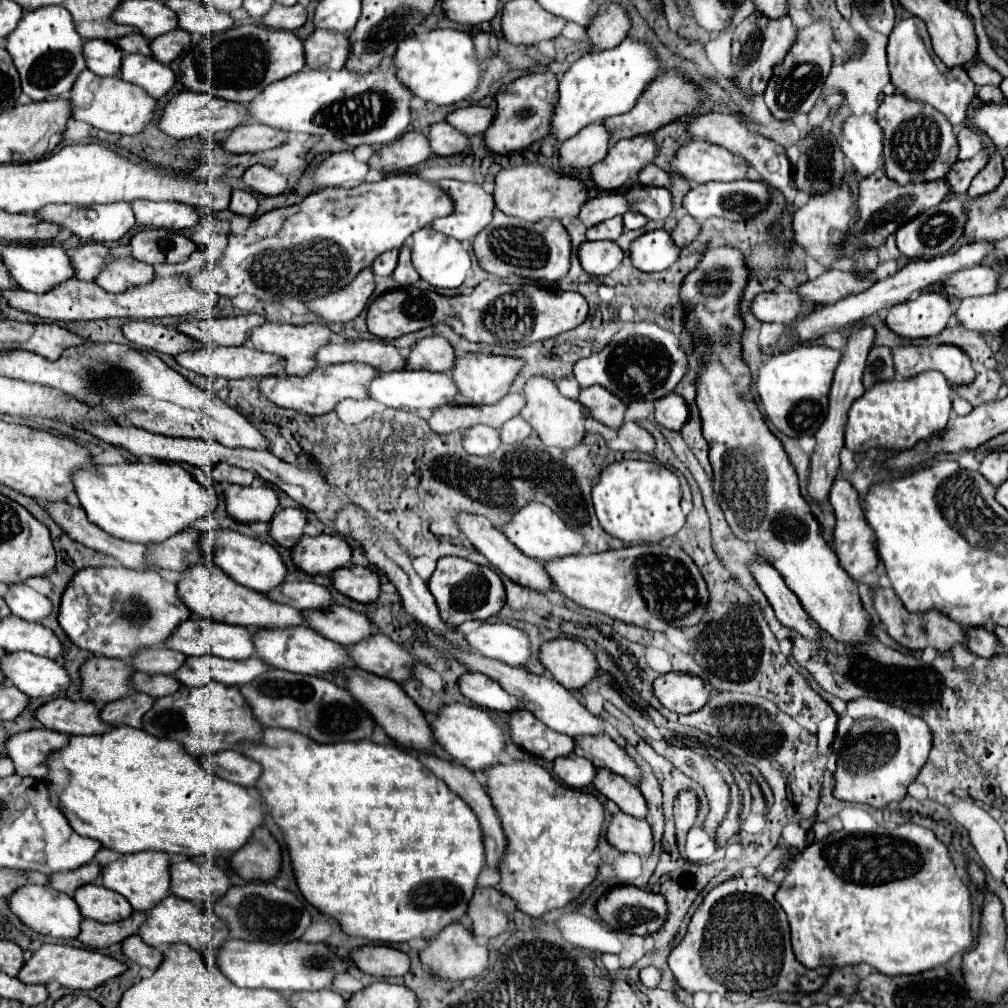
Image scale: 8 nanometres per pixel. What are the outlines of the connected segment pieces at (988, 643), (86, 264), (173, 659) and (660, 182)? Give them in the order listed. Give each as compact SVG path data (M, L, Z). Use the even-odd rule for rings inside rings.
M974 626L974 628L966 630L966 642L964 644L972 654L982 656L982 658L990 658L998 640L996 640L996 636L992 636L990 630Z
M86 242L86 244L80 244L72 250L68 250L68 256L72 260L74 276L78 280L90 282L96 278L96 272L100 270L100 266L110 258L110 248L106 248L104 244Z
M152 648L152 652L144 652L144 656L136 656L132 666L136 670L144 670L148 674L176 674L176 670L186 662L186 656L168 648Z
M650 164L648 168L644 168L644 172L640 172L638 180L644 186L664 186L664 188L672 186L672 176L668 172L664 172L662 168L658 168L656 164Z

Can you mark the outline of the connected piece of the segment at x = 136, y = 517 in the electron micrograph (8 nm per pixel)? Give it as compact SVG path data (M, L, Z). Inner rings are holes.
M130 462L122 466L96 466L96 470L76 474L76 494L88 520L114 538L138 544L160 544L174 534L206 518L218 506L214 490L202 486L178 464Z

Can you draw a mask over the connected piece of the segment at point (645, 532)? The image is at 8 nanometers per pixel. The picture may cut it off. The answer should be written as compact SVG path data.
M622 460L610 464L600 474L600 482L592 488L592 502L602 528L630 544L654 544L674 536L686 522L680 510L680 482L676 474L656 462Z

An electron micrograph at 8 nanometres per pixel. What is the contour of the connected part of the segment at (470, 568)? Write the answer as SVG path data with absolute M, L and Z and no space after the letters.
M444 556L438 560L428 588L432 588L436 604L440 604L440 612L444 612L444 620L452 620L452 624L462 624L466 620L490 620L506 602L504 584L494 570L454 556Z

